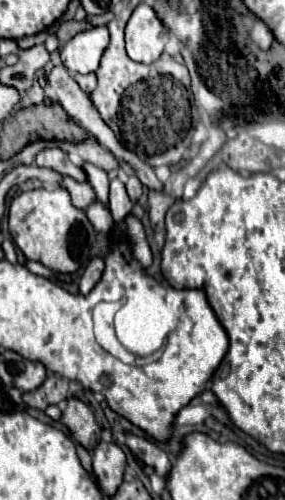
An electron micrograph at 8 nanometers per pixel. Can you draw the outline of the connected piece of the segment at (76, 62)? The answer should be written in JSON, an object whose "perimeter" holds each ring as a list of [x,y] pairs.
{"perimeter":[[[107,27],[81,31],[61,47],[61,61],[71,73],[93,73],[99,67],[99,59],[107,43]]]}

